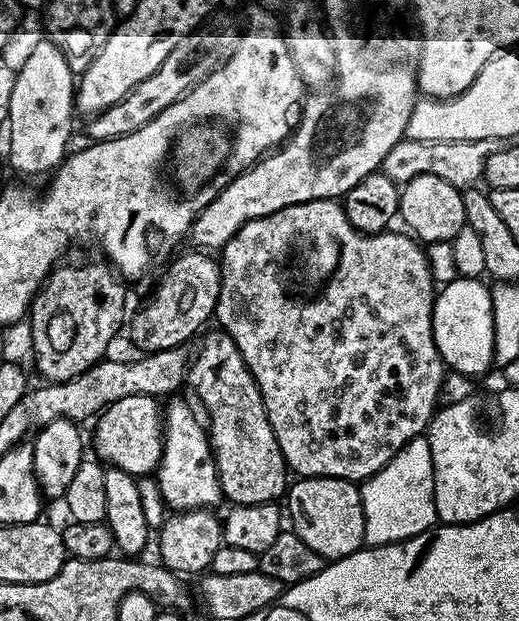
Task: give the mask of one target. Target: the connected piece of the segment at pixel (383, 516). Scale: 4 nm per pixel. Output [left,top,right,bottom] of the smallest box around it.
[359,435,437,546]

